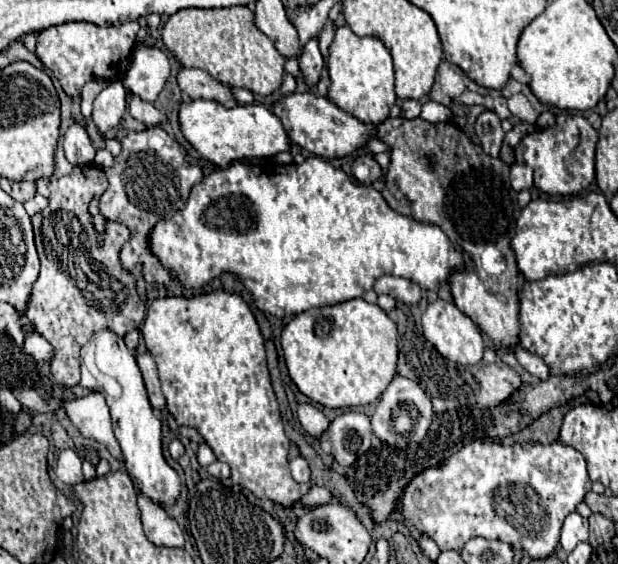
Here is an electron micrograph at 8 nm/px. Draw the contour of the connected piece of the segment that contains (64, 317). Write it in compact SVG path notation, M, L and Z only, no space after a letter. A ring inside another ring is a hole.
M75 166L69 176L49 182L49 206L31 218L41 274L27 302L27 318L35 332L53 346L51 374L65 386L79 384L79 350L97 330L111 328L117 336L125 336L139 328L145 318L145 304L135 290L135 278L119 262L119 250L131 232L123 224L107 222L105 246L97 248L95 244L87 204L89 198L103 194L107 184L97 166L87 166L87 172Z

